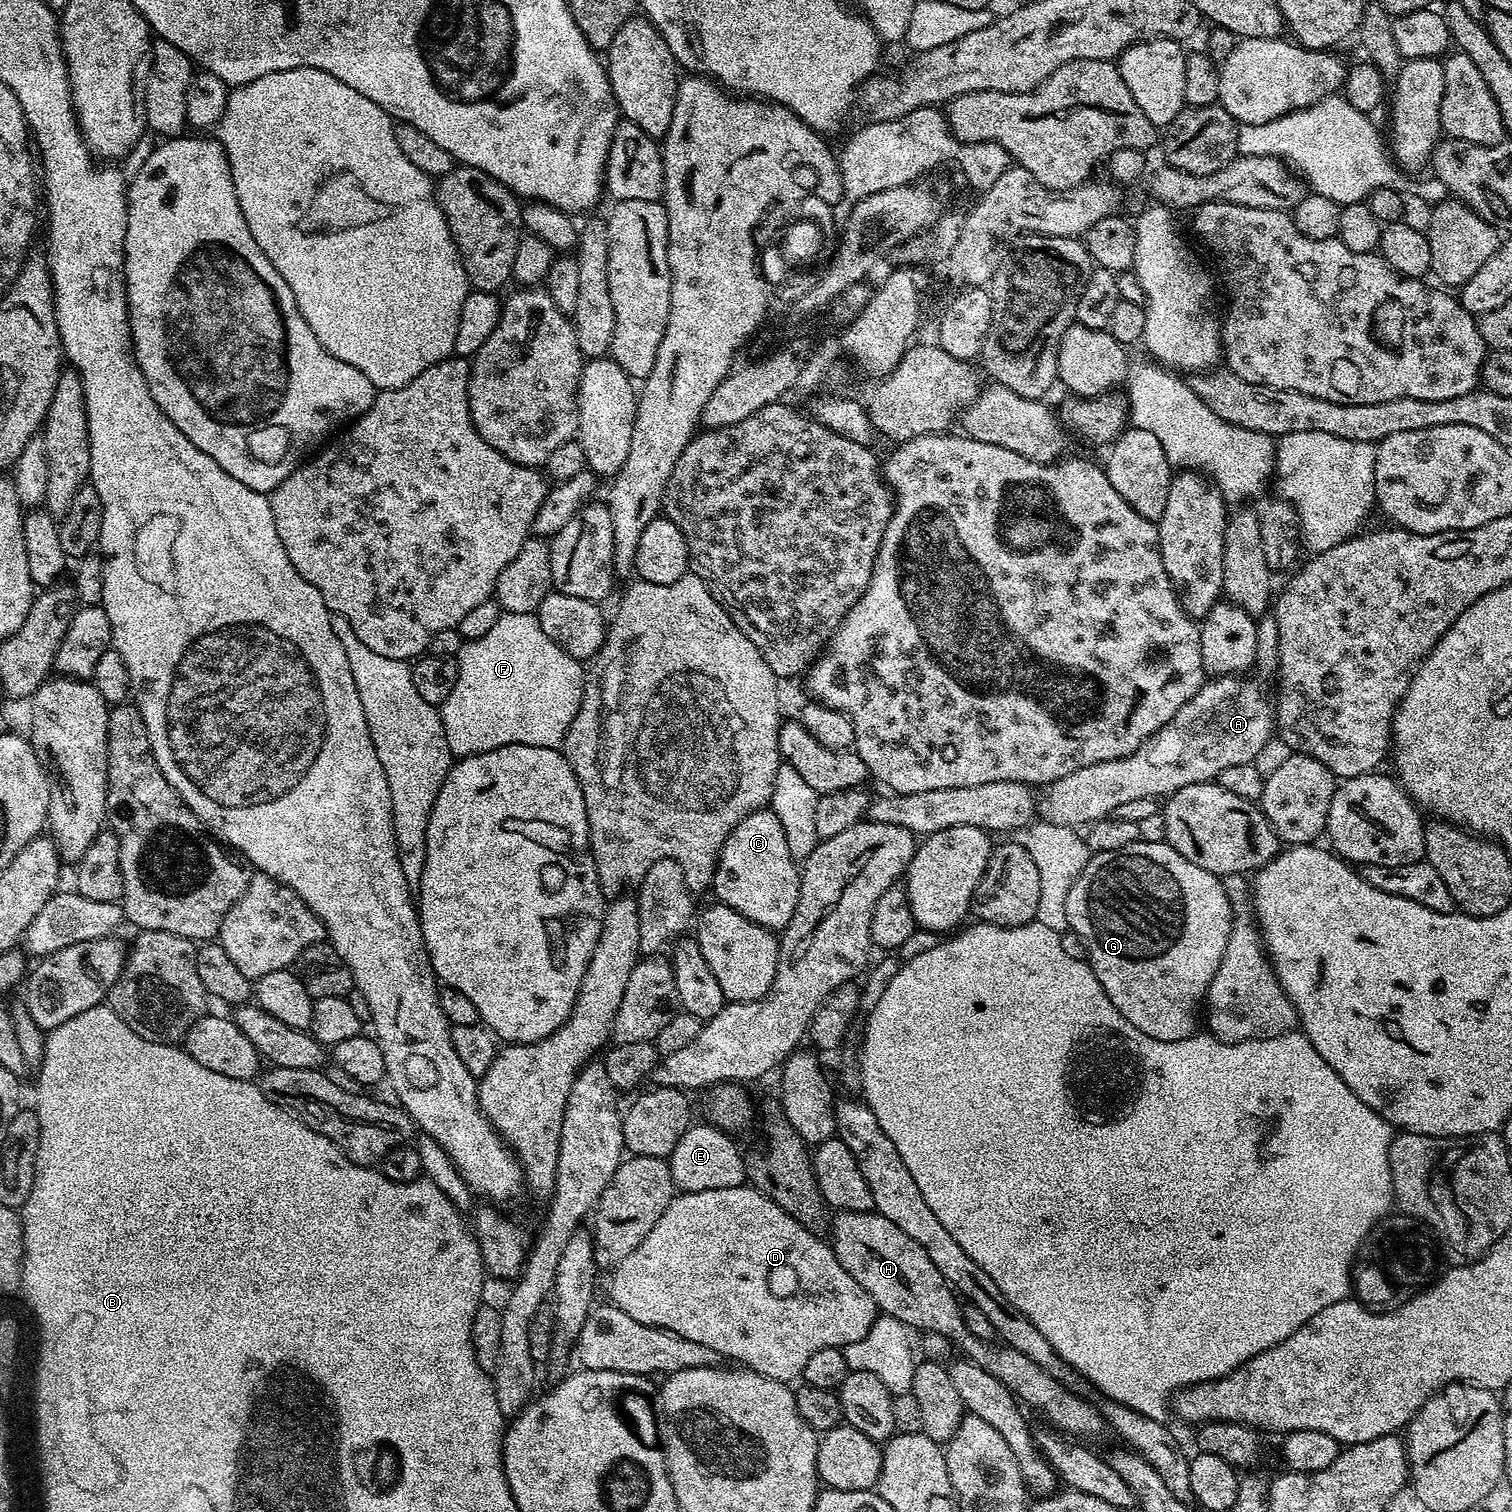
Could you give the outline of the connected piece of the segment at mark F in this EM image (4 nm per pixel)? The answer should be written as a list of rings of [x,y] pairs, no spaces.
[[[504,612],[490,631],[482,634],[482,638],[461,643],[458,682],[454,682],[450,698],[439,705],[448,748],[456,758],[498,750],[511,744],[559,749],[570,730],[570,722],[574,722],[574,714],[578,714],[585,679],[585,665],[546,638],[546,630],[542,630],[535,614]]]

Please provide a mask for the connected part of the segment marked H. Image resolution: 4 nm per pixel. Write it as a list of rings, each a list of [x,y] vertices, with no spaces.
[[[875,1210],[837,1211],[831,1236],[830,1251],[836,1255],[838,1262],[842,1262],[844,1275],[850,1277],[860,1289],[866,1290],[870,1298],[874,1298],[877,1309],[883,1315],[898,1318],[898,1322],[902,1322],[909,1330],[917,1328],[920,1334],[933,1332],[947,1338],[955,1347],[957,1344],[967,1359],[982,1366],[982,1370],[989,1374],[994,1374],[994,1378],[998,1378],[1021,1405],[1029,1409],[1037,1408],[1061,1433],[1072,1438],[1088,1438],[1084,1436],[1096,1436],[1100,1431],[1105,1431],[1103,1411],[1072,1392],[1076,1390],[1069,1385],[1042,1370],[1038,1362],[1030,1362],[1030,1358],[1026,1358],[1026,1354],[1018,1354],[1018,1350],[996,1342],[979,1341],[970,1334],[963,1322],[961,1301],[952,1285],[946,1282],[946,1278],[942,1278],[942,1274],[938,1274],[938,1266],[930,1262],[926,1250],[922,1250],[914,1238],[902,1234],[902,1230],[898,1230],[890,1218]]]

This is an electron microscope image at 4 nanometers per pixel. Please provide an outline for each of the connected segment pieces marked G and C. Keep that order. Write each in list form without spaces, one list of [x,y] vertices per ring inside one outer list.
[[[1137,840],[1136,843],[1126,846],[1122,850],[1113,852],[1097,852],[1088,861],[1086,870],[1074,882],[1070,890],[1070,898],[1066,898],[1066,918],[1068,928],[1078,933],[1088,947],[1088,964],[1102,984],[1103,990],[1109,995],[1111,1002],[1118,1008],[1118,1013],[1130,1022],[1142,1034],[1150,1034],[1150,1038],[1158,1038],[1162,1042],[1185,1040],[1188,1036],[1197,1035],[1196,1015],[1201,1015],[1202,1005],[1205,1003],[1208,987],[1218,970],[1218,962],[1222,962],[1222,954],[1226,954],[1226,942],[1230,942],[1232,917],[1234,906],[1228,900],[1221,877],[1215,876],[1210,870],[1202,870],[1202,866],[1194,866],[1187,858],[1182,858],[1178,850],[1174,850],[1165,841],[1146,842]]]
[[[761,810],[742,818],[742,822],[738,822],[735,830],[728,835],[720,851],[720,861],[716,864],[711,891],[716,892],[715,899],[719,903],[738,910],[738,914],[763,928],[783,930],[790,918],[794,918],[800,893],[800,868],[790,854],[790,846],[786,846],[786,830],[782,830],[782,822],[778,822],[771,810]]]

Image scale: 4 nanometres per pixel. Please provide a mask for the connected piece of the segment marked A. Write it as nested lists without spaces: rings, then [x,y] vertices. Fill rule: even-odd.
[[[1220,674],[1209,679],[1166,722],[1164,728],[1159,728],[1147,742],[1138,746],[1129,756],[1123,756],[1110,762],[1098,762],[1094,766],[1082,766],[1074,770],[1074,774],[1066,774],[1066,778],[1058,778],[1043,789],[1038,800],[1038,816],[1048,824],[1061,824],[1061,829],[1076,830],[1079,824],[1090,826],[1095,820],[1111,817],[1117,806],[1137,798],[1167,798],[1172,793],[1182,790],[1182,786],[1191,784],[1206,784],[1215,781],[1226,770],[1226,766],[1251,764],[1256,755],[1268,744],[1268,739],[1274,736],[1274,704],[1268,696],[1252,680],[1244,680],[1240,674]]]

